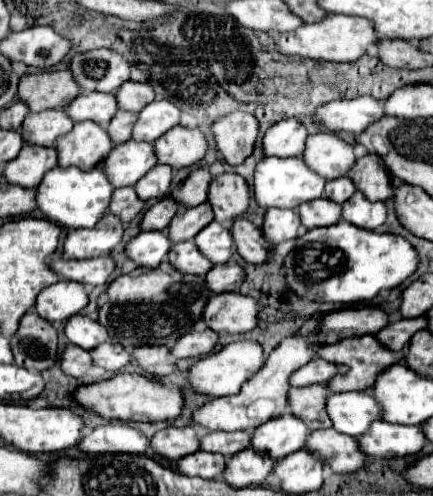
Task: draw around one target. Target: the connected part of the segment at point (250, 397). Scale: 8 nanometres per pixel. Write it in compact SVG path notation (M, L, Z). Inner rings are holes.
M300 336L284 338L280 342L280 346L268 356L262 370L258 370L258 374L254 374L254 378L250 378L250 382L244 382L238 394L222 396L222 398L214 398L214 400L206 402L204 406L200 406L198 410L192 412L192 422L196 426L210 430L210 432L214 432L214 430L222 430L222 432L246 430L246 432L252 432L258 426L262 426L264 422L268 422L276 416L282 416L288 410L288 398L286 398L288 390L290 390L288 378L296 368L310 362L312 344L314 342L306 342Z

